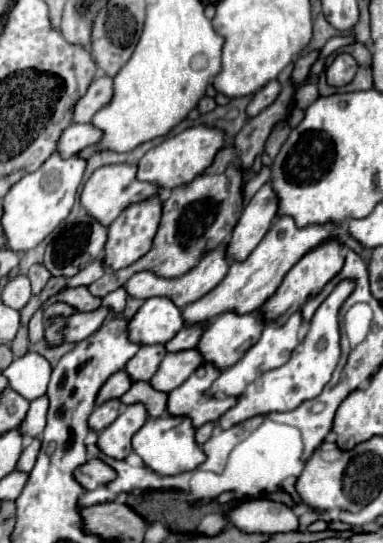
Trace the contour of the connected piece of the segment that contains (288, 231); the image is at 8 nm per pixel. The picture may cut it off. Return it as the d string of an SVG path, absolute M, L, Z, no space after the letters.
M280 216L276 218L276 222L270 226L268 234L264 236L264 240L256 246L256 250L252 252L252 256L248 256L244 262L232 262L230 270L226 274L226 278L214 288L210 290L206 296L202 296L198 302L192 302L188 306L182 308L182 318L186 326L194 326L194 324L204 324L214 320L218 314L226 314L230 310L234 310L236 314L250 314L252 310L256 310L276 288L278 282L282 282L282 278L286 276L286 272L314 246L318 246L320 242L324 242L326 238L336 236L340 242L344 242L348 248L356 250L358 254L364 254L364 246L350 238L350 232L346 226L338 226L338 224L324 224L324 226L306 226L306 228L296 228L294 220L290 216Z

